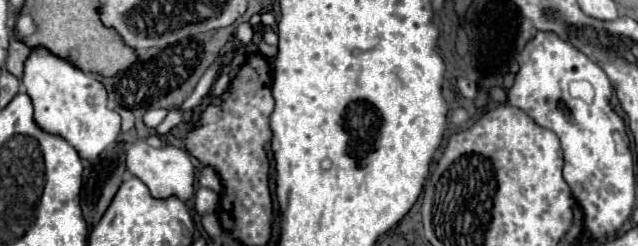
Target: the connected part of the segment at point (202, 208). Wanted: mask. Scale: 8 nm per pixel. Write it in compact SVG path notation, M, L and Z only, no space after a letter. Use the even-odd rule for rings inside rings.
M198 188L194 197L195 209L200 215L214 212L219 196L212 190Z

